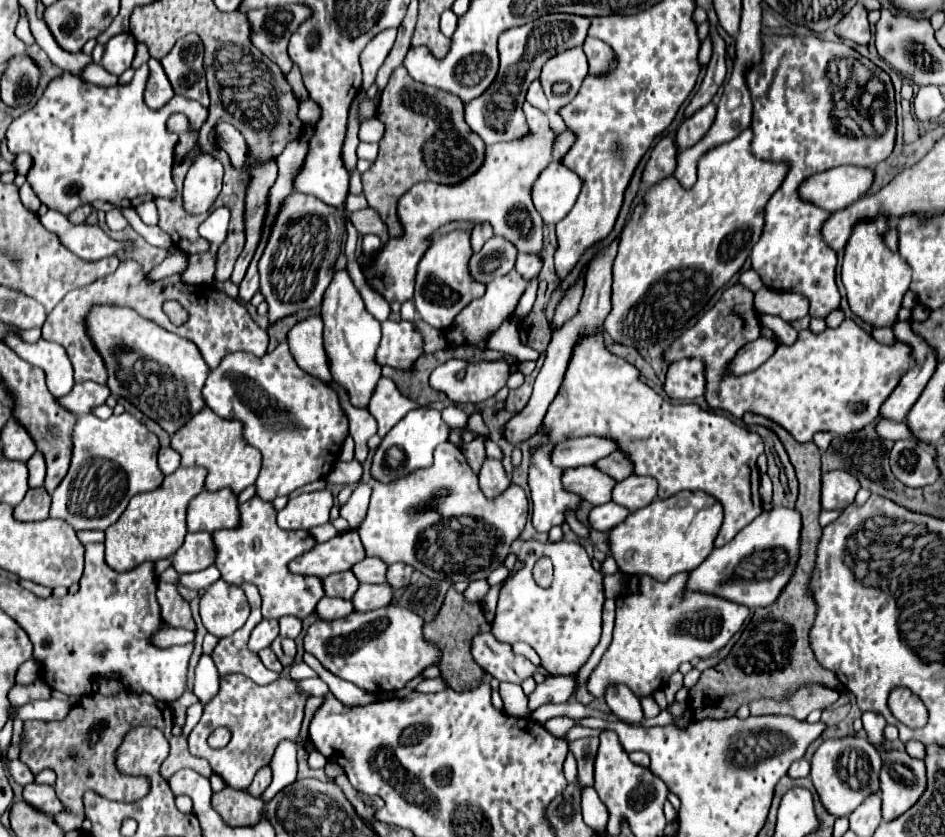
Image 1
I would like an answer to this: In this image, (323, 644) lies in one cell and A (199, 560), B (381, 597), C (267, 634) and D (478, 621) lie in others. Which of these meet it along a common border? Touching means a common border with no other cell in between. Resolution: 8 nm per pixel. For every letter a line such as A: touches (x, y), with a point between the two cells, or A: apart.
A: apart
B: touches (370, 610)
C: apart
D: touches (431, 642)

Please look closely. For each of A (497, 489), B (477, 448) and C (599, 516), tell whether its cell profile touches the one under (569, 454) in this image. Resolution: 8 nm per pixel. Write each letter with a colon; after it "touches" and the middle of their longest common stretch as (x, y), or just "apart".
A: apart
B: apart
C: apart

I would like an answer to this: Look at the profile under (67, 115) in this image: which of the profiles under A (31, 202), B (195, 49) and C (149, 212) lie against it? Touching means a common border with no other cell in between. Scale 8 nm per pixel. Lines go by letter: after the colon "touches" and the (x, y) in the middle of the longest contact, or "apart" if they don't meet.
A: touches (34, 192)
B: touches (192, 99)
C: touches (142, 201)

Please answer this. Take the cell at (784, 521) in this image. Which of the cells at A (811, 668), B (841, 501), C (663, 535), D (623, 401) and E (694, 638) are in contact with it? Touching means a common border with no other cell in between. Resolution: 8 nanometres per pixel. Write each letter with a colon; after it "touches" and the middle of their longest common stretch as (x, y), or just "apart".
A: touches (796, 564)
B: apart
C: touches (701, 561)
D: touches (739, 531)
E: touches (713, 595)

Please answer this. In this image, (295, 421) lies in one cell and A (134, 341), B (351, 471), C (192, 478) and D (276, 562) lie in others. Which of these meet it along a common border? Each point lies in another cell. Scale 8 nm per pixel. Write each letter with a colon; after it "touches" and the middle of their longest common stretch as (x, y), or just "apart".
A: touches (203, 387)
B: touches (331, 470)
C: apart
D: touches (262, 499)

